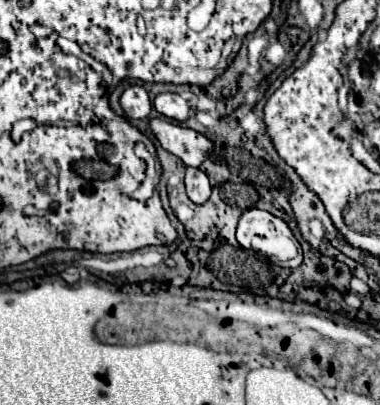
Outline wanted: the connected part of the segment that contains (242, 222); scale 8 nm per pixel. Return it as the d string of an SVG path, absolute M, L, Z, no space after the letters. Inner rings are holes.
M261 209L243 211L237 225L237 241L282 268L293 269L303 262L302 248L287 223Z

